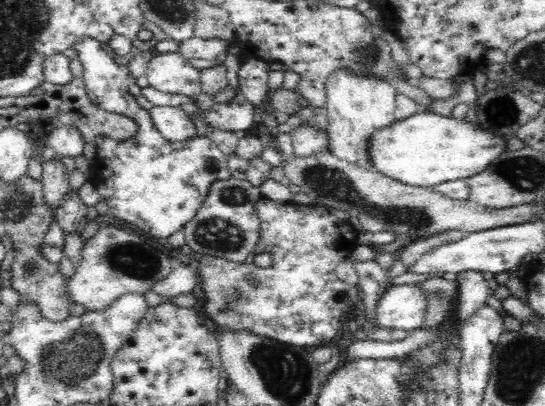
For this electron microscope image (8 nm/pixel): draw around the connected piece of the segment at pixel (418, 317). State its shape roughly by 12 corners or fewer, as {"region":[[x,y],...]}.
{"region":[[418,284],[390,285],[376,324],[418,329],[428,296]]}

